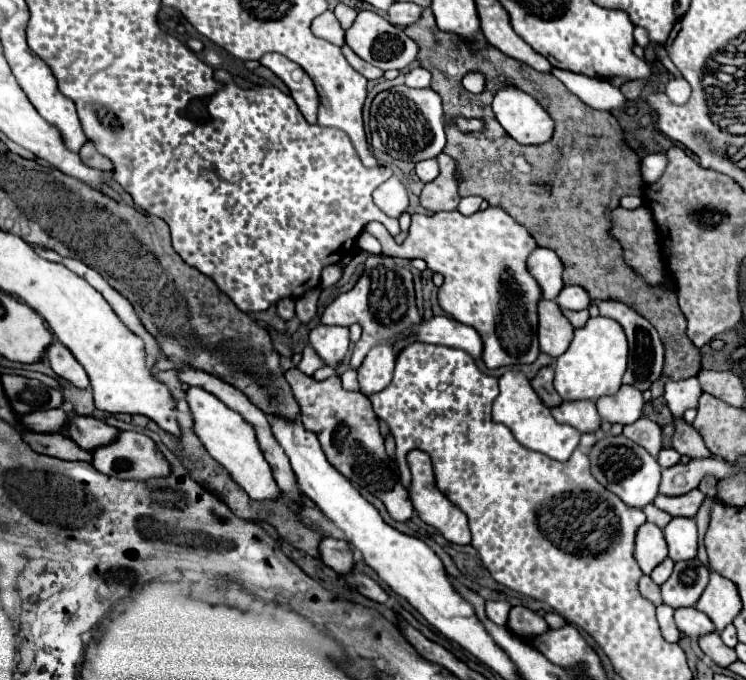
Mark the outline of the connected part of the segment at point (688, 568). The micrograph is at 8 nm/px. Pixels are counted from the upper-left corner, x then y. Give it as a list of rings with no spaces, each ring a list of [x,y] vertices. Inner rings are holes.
[[[695,557],[675,563],[671,577],[661,585],[663,603],[669,607],[693,607],[709,581],[709,569]]]

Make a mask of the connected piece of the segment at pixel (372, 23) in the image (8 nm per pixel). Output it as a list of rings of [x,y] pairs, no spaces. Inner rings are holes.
[[[359,11],[355,23],[345,31],[345,41],[347,45],[367,63],[387,71],[387,69],[405,69],[409,67],[419,53],[417,43],[405,35],[403,27],[389,23],[387,19],[383,19],[381,15],[373,13],[373,11]]]

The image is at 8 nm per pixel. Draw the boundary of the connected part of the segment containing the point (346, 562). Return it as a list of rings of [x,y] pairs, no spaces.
[[[325,537],[319,545],[321,551],[321,559],[325,565],[329,565],[335,573],[345,575],[355,567],[355,559],[353,559],[353,549],[347,541],[335,539],[335,537]]]

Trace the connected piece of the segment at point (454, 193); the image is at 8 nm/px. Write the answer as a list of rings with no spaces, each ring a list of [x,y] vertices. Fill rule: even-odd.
[[[441,153],[437,161],[439,161],[439,177],[431,183],[425,183],[420,194],[420,204],[429,211],[453,211],[461,201],[459,177],[455,177],[457,161],[445,153]]]

